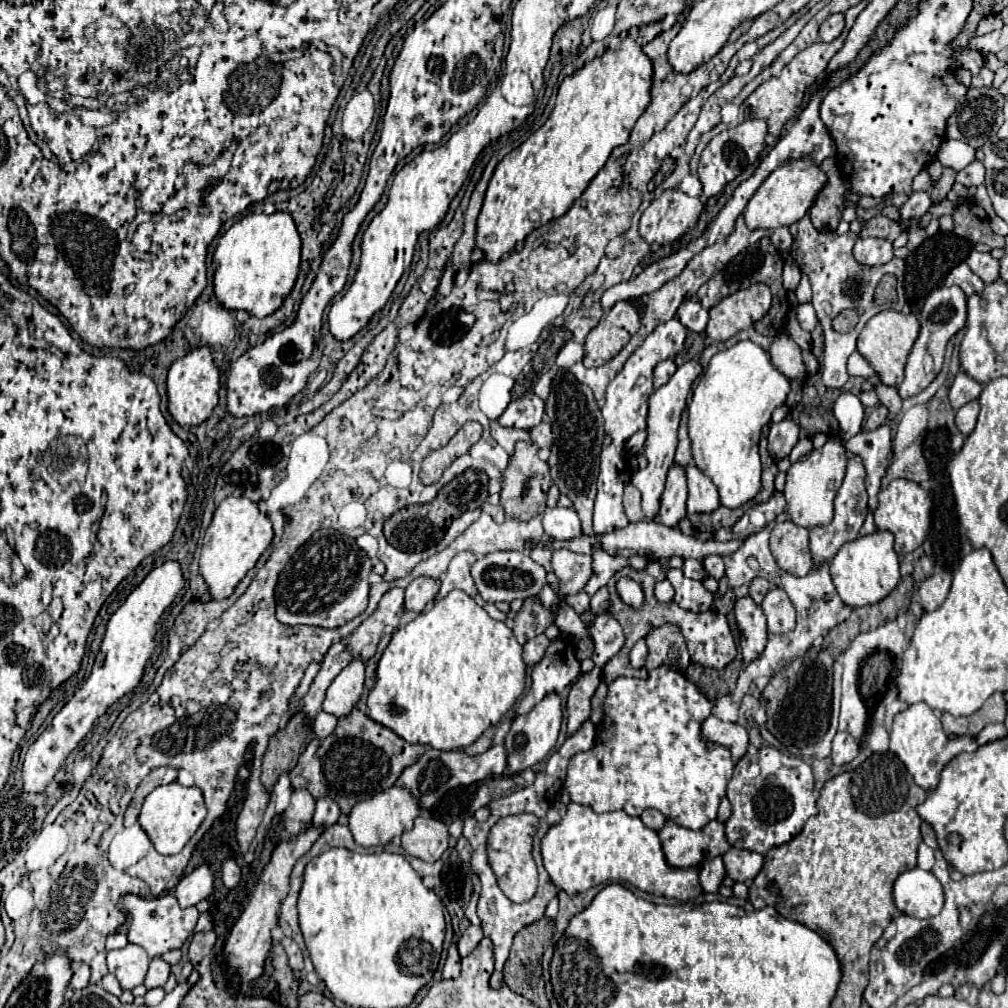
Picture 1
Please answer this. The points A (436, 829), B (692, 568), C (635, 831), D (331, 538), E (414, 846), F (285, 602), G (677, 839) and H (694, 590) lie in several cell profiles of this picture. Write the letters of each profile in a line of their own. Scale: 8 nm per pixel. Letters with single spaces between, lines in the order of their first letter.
A E
B
C
D F
G
H

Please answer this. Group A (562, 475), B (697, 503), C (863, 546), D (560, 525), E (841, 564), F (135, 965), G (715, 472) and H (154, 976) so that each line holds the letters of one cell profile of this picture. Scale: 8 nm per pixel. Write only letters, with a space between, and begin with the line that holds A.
A
B
C E
D
F
G
H

